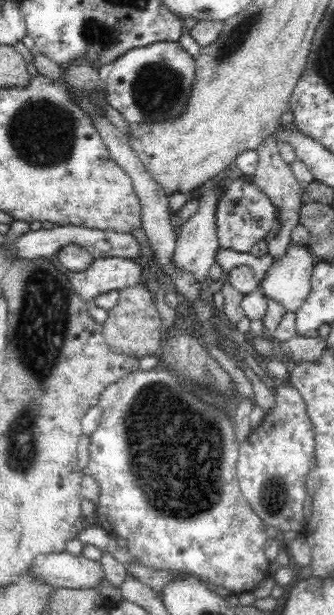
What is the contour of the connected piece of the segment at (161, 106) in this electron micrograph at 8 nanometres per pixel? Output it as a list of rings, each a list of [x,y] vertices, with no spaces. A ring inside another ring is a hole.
[[[155,42],[143,48],[133,48],[115,60],[115,68],[107,78],[107,102],[121,112],[127,124],[165,124],[189,106],[189,98],[197,78],[195,58],[181,42]]]

